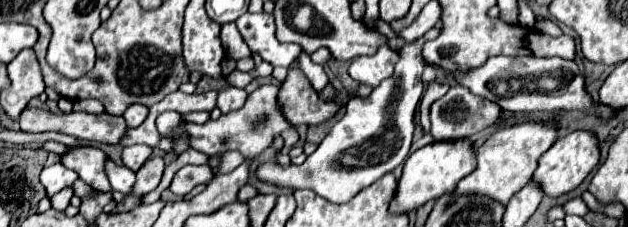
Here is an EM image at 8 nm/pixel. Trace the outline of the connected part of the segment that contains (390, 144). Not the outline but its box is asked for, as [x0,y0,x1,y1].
[254,28,438,204]

